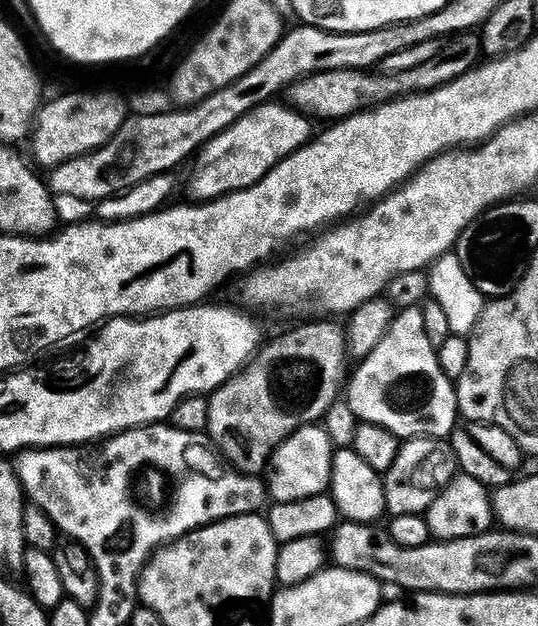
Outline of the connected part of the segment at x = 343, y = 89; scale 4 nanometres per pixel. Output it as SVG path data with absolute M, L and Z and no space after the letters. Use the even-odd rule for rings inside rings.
M467 34L460 40L462 42L458 46L457 52L446 51L440 58L402 73L376 76L378 73L373 70L363 72L339 70L338 72L321 72L315 76L309 76L306 80L300 80L288 89L288 103L298 112L304 112L306 116L316 118L318 121L321 119L329 120L325 122L340 122L349 116L357 115L358 112L375 108L379 104L388 104L390 100L442 88L444 84L451 84L467 75L469 71L478 67L479 61L482 59L482 37L480 35Z

